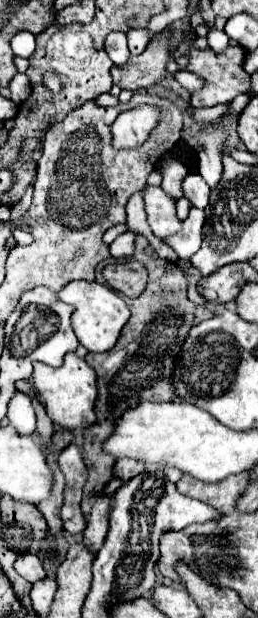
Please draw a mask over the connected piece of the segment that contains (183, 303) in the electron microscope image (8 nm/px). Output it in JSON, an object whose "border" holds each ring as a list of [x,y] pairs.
{"border":[[[143,235],[135,237],[135,261],[143,263],[149,273],[147,289],[137,299],[125,299],[127,307],[131,309],[131,319],[121,331],[119,343],[107,351],[107,353],[87,353],[85,361],[95,369],[97,373],[97,399],[95,399],[95,413],[97,421],[83,431],[83,461],[87,465],[89,477],[83,491],[83,503],[81,511],[85,515],[85,531],[83,531],[83,543],[91,547],[91,553],[97,553],[105,541],[107,525],[109,525],[109,501],[111,497],[99,495],[109,479],[113,479],[113,465],[115,457],[107,455],[103,451],[103,441],[113,433],[115,419],[135,407],[141,401],[173,401],[175,391],[171,385],[171,373],[173,373],[173,359],[175,353],[181,349],[183,339],[187,337],[189,329],[195,323],[201,323],[211,317],[211,309],[205,309],[201,305],[195,305],[187,299],[187,279],[185,275],[169,267],[169,261],[157,257],[153,247]]]}

